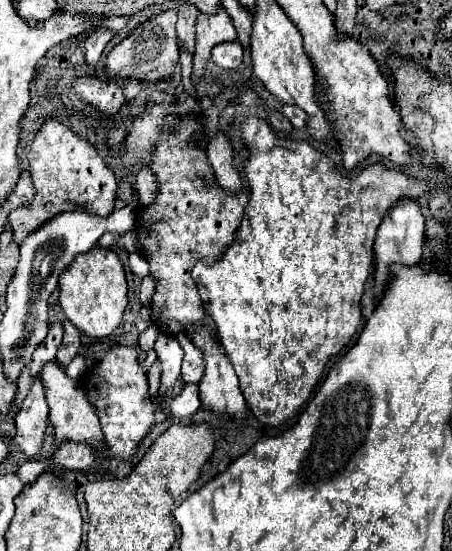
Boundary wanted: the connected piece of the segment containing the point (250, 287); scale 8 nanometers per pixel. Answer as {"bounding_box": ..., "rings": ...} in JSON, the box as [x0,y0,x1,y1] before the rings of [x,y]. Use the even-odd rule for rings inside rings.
{"bounding_box":[192,117,434,427],"rings":[[[248,117],[242,123],[242,135],[244,135],[244,141],[250,147],[250,157],[248,157],[246,167],[244,167],[244,183],[250,187],[250,203],[246,207],[242,225],[236,231],[236,239],[232,243],[232,247],[228,247],[224,257],[220,261],[216,261],[214,265],[210,265],[210,267],[204,265],[202,261],[198,261],[194,265],[194,269],[192,269],[192,279],[200,285],[200,297],[202,297],[204,309],[212,317],[212,321],[216,323],[218,343],[224,349],[224,353],[230,357],[232,367],[236,369],[236,375],[238,375],[238,381],[240,381],[240,389],[242,389],[242,395],[244,395],[250,411],[264,425],[280,427],[288,419],[296,417],[296,413],[310,401],[312,393],[316,391],[318,383],[322,381],[322,377],[324,377],[324,373],[328,369],[328,363],[346,349],[346,345],[352,341],[352,337],[360,329],[360,323],[362,323],[362,319],[360,319],[360,301],[362,301],[362,295],[364,295],[364,283],[366,283],[366,279],[370,275],[370,265],[372,265],[372,257],[374,257],[374,253],[372,253],[374,237],[376,237],[376,231],[378,231],[382,219],[386,217],[386,213],[400,199],[406,199],[406,197],[408,199],[416,199],[424,191],[432,191],[434,183],[432,181],[412,179],[412,177],[408,177],[404,173],[390,171],[390,169],[386,169],[382,165],[370,165],[360,175],[356,175],[352,179],[344,177],[334,167],[334,163],[326,155],[316,151],[310,143],[306,143],[306,141],[294,143],[294,141],[278,139],[274,135],[274,131],[268,127],[268,123],[264,119],[258,119],[258,117]]]}

